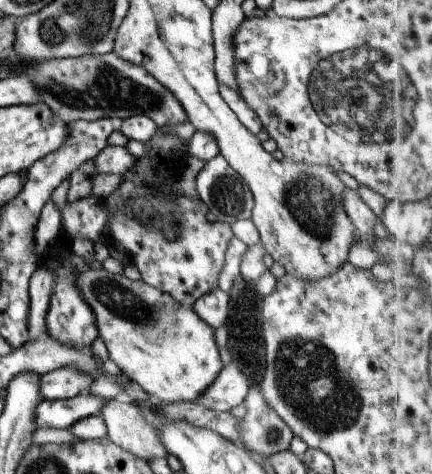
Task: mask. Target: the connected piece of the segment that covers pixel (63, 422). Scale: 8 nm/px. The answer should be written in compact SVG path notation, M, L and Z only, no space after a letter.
M89 393L71 399L41 400L35 409L37 427L70 428L77 421L91 416L100 416L107 399L93 397Z

